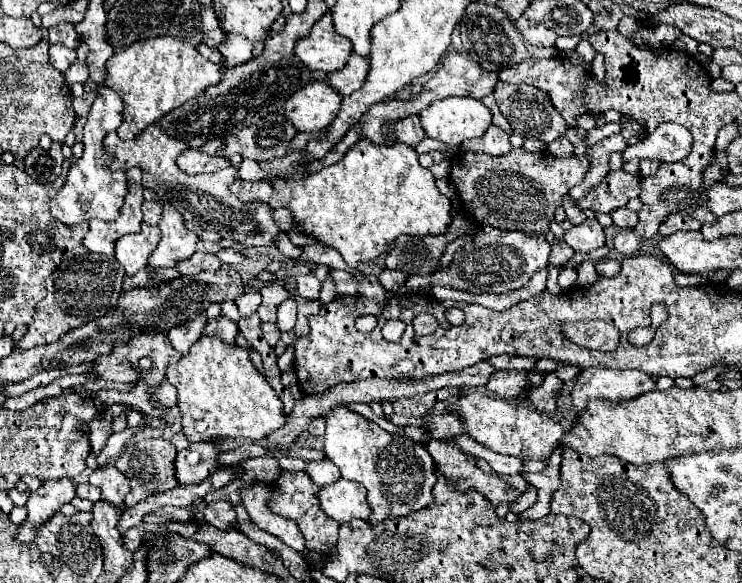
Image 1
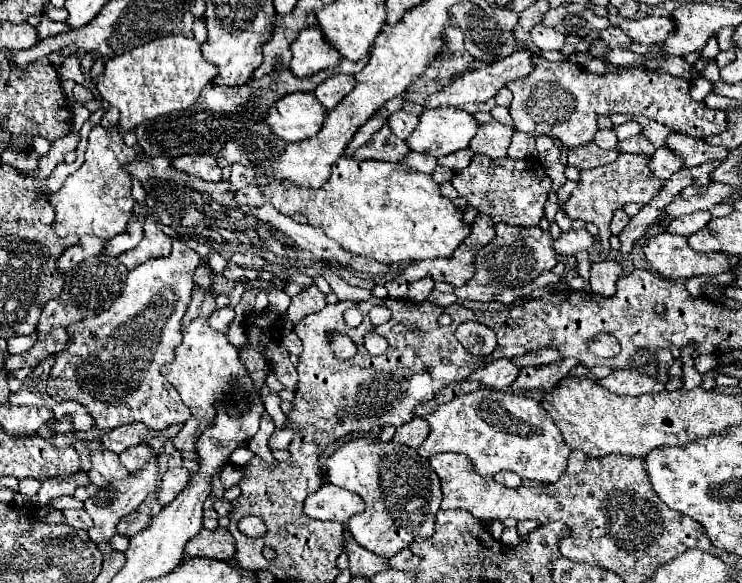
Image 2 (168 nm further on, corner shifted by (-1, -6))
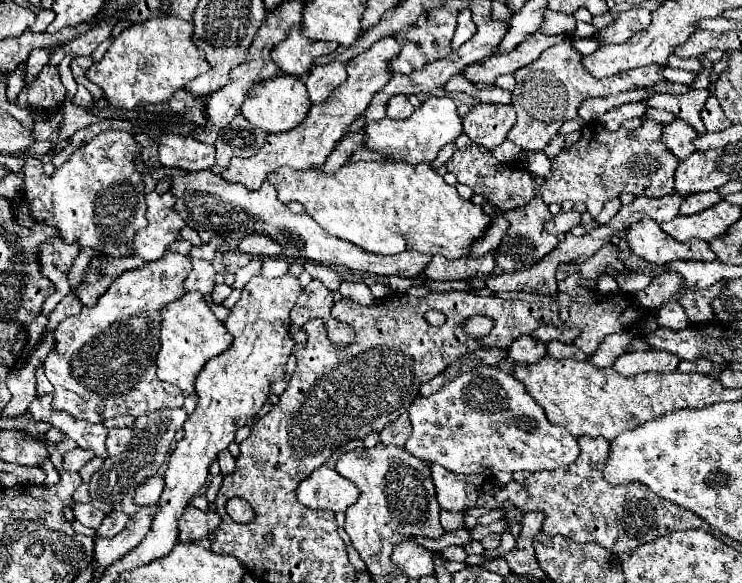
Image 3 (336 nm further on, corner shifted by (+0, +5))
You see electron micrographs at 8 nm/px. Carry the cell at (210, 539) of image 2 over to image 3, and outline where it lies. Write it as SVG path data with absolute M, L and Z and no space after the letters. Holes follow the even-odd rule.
M193 505L185 509L179 521L179 541L191 543L209 537L221 525L221 517L215 511L199 511Z

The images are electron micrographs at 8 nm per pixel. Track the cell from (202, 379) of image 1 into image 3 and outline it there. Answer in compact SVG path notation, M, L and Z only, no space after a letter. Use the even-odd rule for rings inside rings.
M187 291L179 301L163 309L161 325L161 349L157 355L157 377L161 381L177 385L185 393L195 393L195 379L205 367L205 363L227 351L233 343L231 333L213 315L205 297L197 291Z

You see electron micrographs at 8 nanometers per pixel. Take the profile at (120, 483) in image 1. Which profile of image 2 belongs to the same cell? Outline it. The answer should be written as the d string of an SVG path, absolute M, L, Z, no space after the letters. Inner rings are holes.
M100 440L86 442L86 448L88 448L90 458L92 458L92 468L90 468L88 476L90 476L90 482L94 486L106 488L110 480L120 480L120 478L126 478L130 474L122 466L118 454L114 454L108 448L102 448Z

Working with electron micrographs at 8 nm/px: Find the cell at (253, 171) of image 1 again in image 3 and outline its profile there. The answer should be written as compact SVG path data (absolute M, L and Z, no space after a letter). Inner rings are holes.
M393 35L383 37L377 43L373 43L369 51L365 51L363 55L357 55L355 59L351 59L347 63L347 73L349 73L347 81L341 83L327 97L327 101L323 101L321 105L313 105L309 115L305 117L305 121L299 127L285 131L285 133L269 135L265 145L261 147L261 151L249 159L233 157L231 165L223 171L223 179L233 179L239 183L245 183L249 189L259 189L261 183L265 181L267 173L271 173L283 165L297 169L297 171L321 167L325 163L325 159L331 155L335 143L341 137L345 137L351 123L355 123L359 119L359 115L369 107L373 95L391 81L391 77L393 77L391 59L395 59L399 53L401 53L401 43Z

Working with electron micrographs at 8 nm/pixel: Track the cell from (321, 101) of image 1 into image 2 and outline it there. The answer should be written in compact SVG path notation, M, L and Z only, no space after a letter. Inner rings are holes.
M290 92L270 108L264 122L288 144L316 136L324 118L326 110L312 92Z

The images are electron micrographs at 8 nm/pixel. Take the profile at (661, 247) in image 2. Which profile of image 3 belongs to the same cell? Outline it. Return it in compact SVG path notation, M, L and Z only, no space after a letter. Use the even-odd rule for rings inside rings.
M639 221L629 225L627 241L635 255L655 263L667 265L673 261L715 261L715 253L705 241L681 243L667 235L655 221Z

